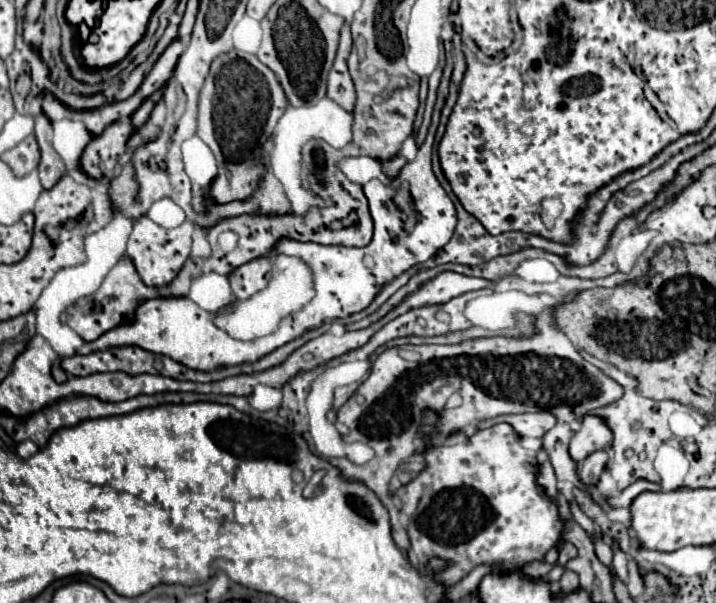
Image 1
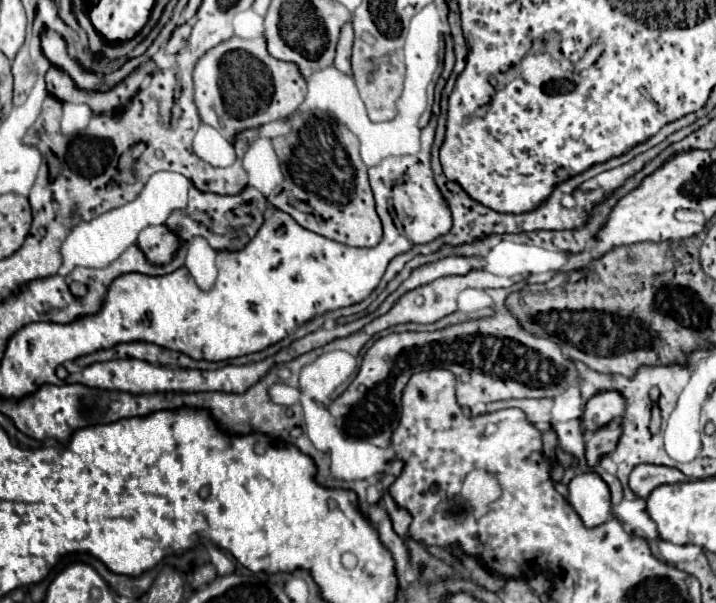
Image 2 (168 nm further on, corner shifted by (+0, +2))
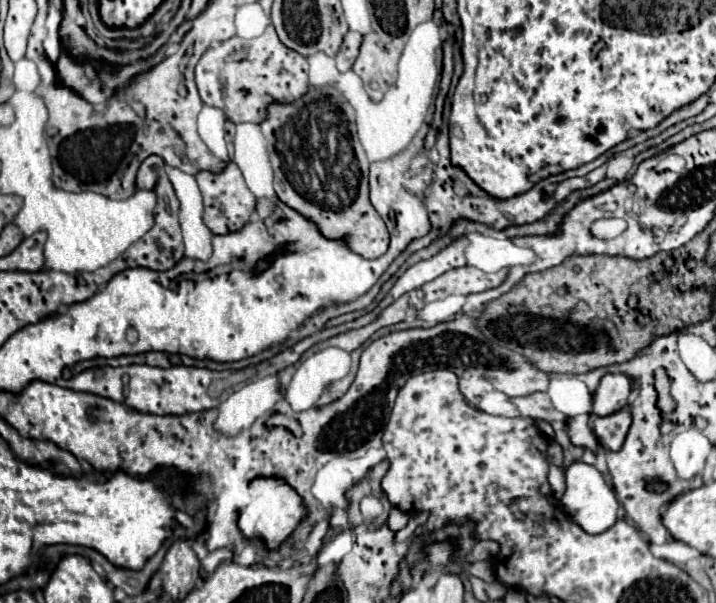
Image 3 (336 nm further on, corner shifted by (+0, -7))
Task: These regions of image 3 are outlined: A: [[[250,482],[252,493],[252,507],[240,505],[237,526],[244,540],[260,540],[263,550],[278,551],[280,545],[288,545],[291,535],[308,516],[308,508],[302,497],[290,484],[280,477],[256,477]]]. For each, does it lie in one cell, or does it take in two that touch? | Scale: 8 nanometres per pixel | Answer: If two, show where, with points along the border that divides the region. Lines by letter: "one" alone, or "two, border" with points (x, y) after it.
A: one

